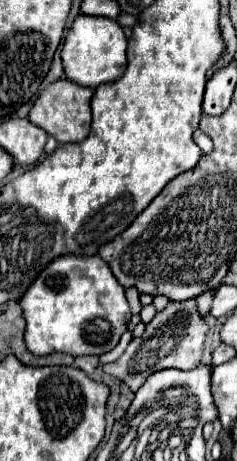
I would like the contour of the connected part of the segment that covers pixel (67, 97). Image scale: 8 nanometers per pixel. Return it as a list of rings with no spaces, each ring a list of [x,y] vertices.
[[[60,78],[60,80],[52,82],[50,86],[46,86],[40,92],[40,96],[36,98],[34,106],[30,108],[28,120],[32,124],[44,128],[60,144],[66,144],[66,142],[82,142],[90,134],[90,122],[92,122],[92,116],[90,116],[90,100],[92,100],[92,94],[94,94],[92,88],[84,88],[84,86],[72,84],[66,78]]]

